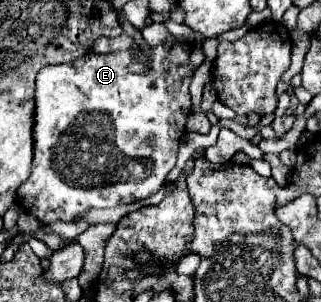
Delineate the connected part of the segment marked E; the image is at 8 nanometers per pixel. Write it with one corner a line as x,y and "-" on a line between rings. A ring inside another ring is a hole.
168,36
162,43
151,47
152,55
148,70
142,74
136,74
128,71
129,63
134,61
135,51
131,48
126,52
114,52
114,54
90,54
90,56
82,56
70,64
58,64
58,66
46,66
38,72
36,76
36,124
34,124
34,162
32,162
32,174
26,180
26,184
22,184
18,188
18,202
26,212
32,212
38,216
38,220
42,224
50,224
54,220
62,220
62,222
80,222
90,210
94,208
110,208
116,204
130,204
130,202
140,202
150,198
154,192
160,190
160,186
164,184
166,174
174,168
176,164
176,156
178,156
178,146
180,146
180,138
184,134
184,126
186,126
186,118
192,110
190,106
190,92
188,86
192,82
192,68
190,68
190,52
192,52
192,44
190,40
186,40
184,36
-
132,160
140,162
142,168
132,168

